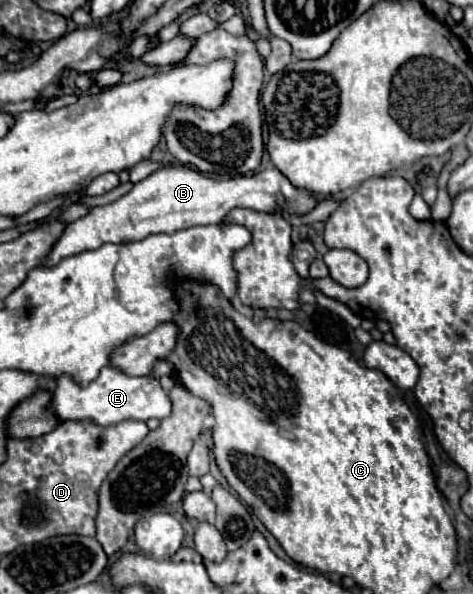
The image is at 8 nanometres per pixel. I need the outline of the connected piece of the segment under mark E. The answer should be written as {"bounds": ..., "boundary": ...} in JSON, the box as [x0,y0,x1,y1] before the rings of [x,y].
{"bounds":[50,365,172,427],"boundary":[[[108,365],[108,367],[102,367],[100,375],[92,383],[88,383],[88,387],[80,387],[70,375],[62,375],[58,379],[58,387],[54,391],[50,411],[54,411],[62,421],[90,419],[102,427],[108,427],[124,419],[138,419],[138,421],[148,421],[152,417],[164,419],[172,413],[172,403],[156,377],[148,377],[148,375],[134,377]]]}

